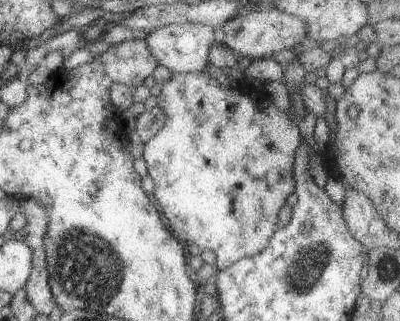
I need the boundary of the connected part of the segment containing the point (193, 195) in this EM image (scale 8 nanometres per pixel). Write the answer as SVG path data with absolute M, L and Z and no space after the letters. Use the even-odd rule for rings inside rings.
M205 71L203 73L175 73L167 82L163 82L161 91L156 97L156 107L165 111L165 123L163 127L142 145L143 150L141 158L146 164L146 174L153 180L154 189L151 198L159 213L165 222L165 226L172 235L181 241L183 245L195 245L200 250L212 251L215 255L215 266L218 269L225 269L231 263L255 255L265 247L269 237L273 235L276 229L277 214L284 206L287 196L293 192L294 180L292 175L293 165L295 163L295 151L299 149L302 138L299 136L299 129L295 121L282 111L274 107L269 99L255 99L247 93L241 94L238 88L219 87Z

